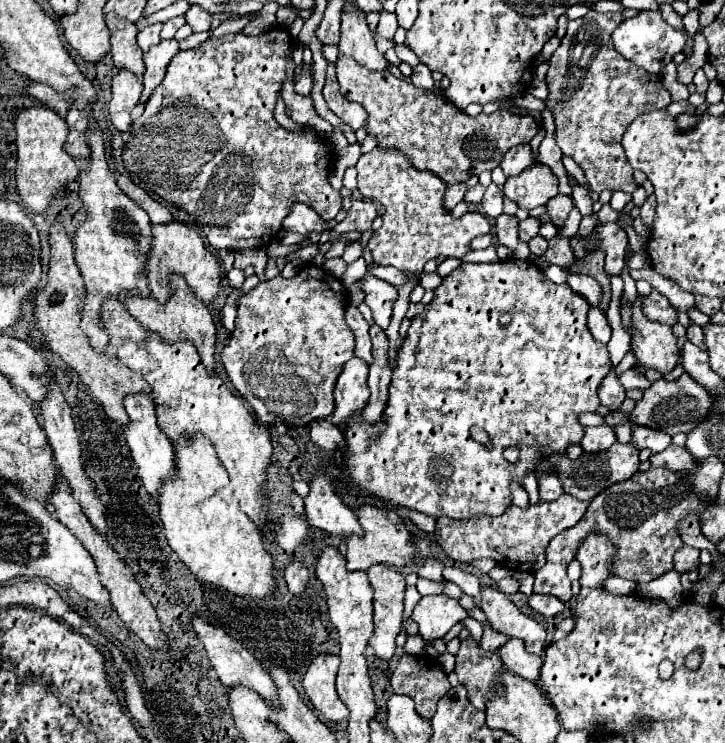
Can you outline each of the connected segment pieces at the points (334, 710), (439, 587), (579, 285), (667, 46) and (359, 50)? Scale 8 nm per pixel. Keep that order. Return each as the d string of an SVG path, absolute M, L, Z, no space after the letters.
M318 655L308 667L308 673L302 681L304 691L310 697L314 709L326 715L326 719L330 721L342 721L348 717L348 707L342 705L334 687L338 665L338 655Z
M419 578L416 584L416 588L422 596L437 595L442 593L446 583L447 581L445 579L440 583L436 583L425 578Z
M568 273L568 285L572 289L576 289L576 293L584 295L586 301L592 305L592 307L600 307L600 301L602 301L602 287L600 283L586 275L586 273Z
M638 11L632 19L624 19L612 33L614 49L636 63L638 67L644 67L648 73L660 73L660 69L672 61L676 53L684 49L684 35L668 25L660 11Z
M354 13L342 15L342 37L340 37L340 53L352 57L356 63L364 65L370 71L384 71L388 69L388 61L376 49L374 37L366 25L366 19Z

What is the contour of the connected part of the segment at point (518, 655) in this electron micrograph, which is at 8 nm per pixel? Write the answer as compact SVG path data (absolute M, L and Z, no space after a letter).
M510 639L506 645L500 647L500 657L504 657L504 663L508 665L508 669L528 681L534 681L540 673L540 665L544 661L544 657L540 655L532 655L526 647L522 639Z

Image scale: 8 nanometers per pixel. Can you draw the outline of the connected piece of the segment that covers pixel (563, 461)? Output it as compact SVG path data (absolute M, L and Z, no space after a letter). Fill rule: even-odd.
M616 443L616 445L612 445L612 449L598 453L598 455L596 453L582 453L576 461L570 461L568 457L560 457L560 461L550 461L550 463L554 465L556 475L562 481L562 487L566 493L580 497L582 501L590 501L596 493L604 491L608 485L632 477L638 471L640 459L638 459L638 449L634 445Z

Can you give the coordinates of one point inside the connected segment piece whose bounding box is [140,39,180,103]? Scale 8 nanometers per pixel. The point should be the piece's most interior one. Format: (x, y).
(157, 58)

